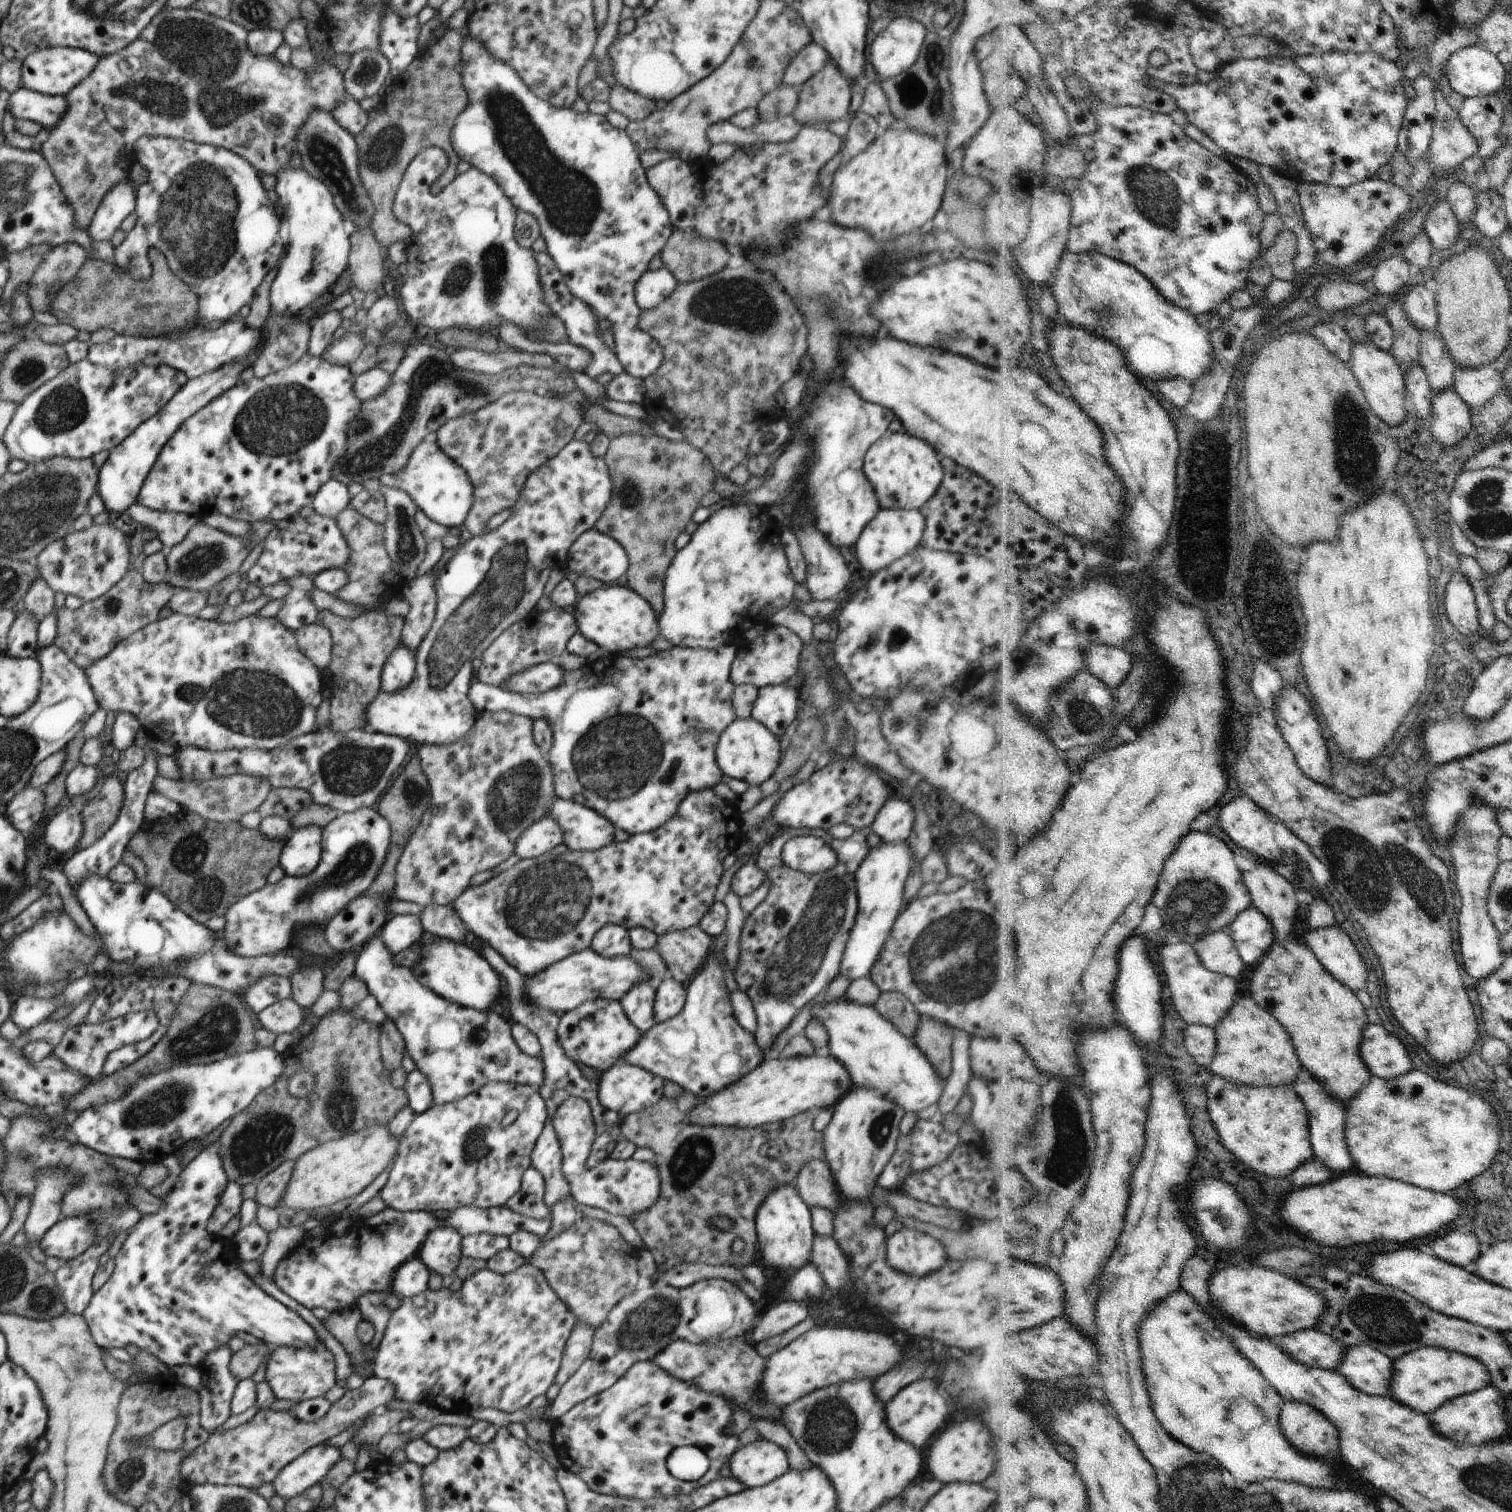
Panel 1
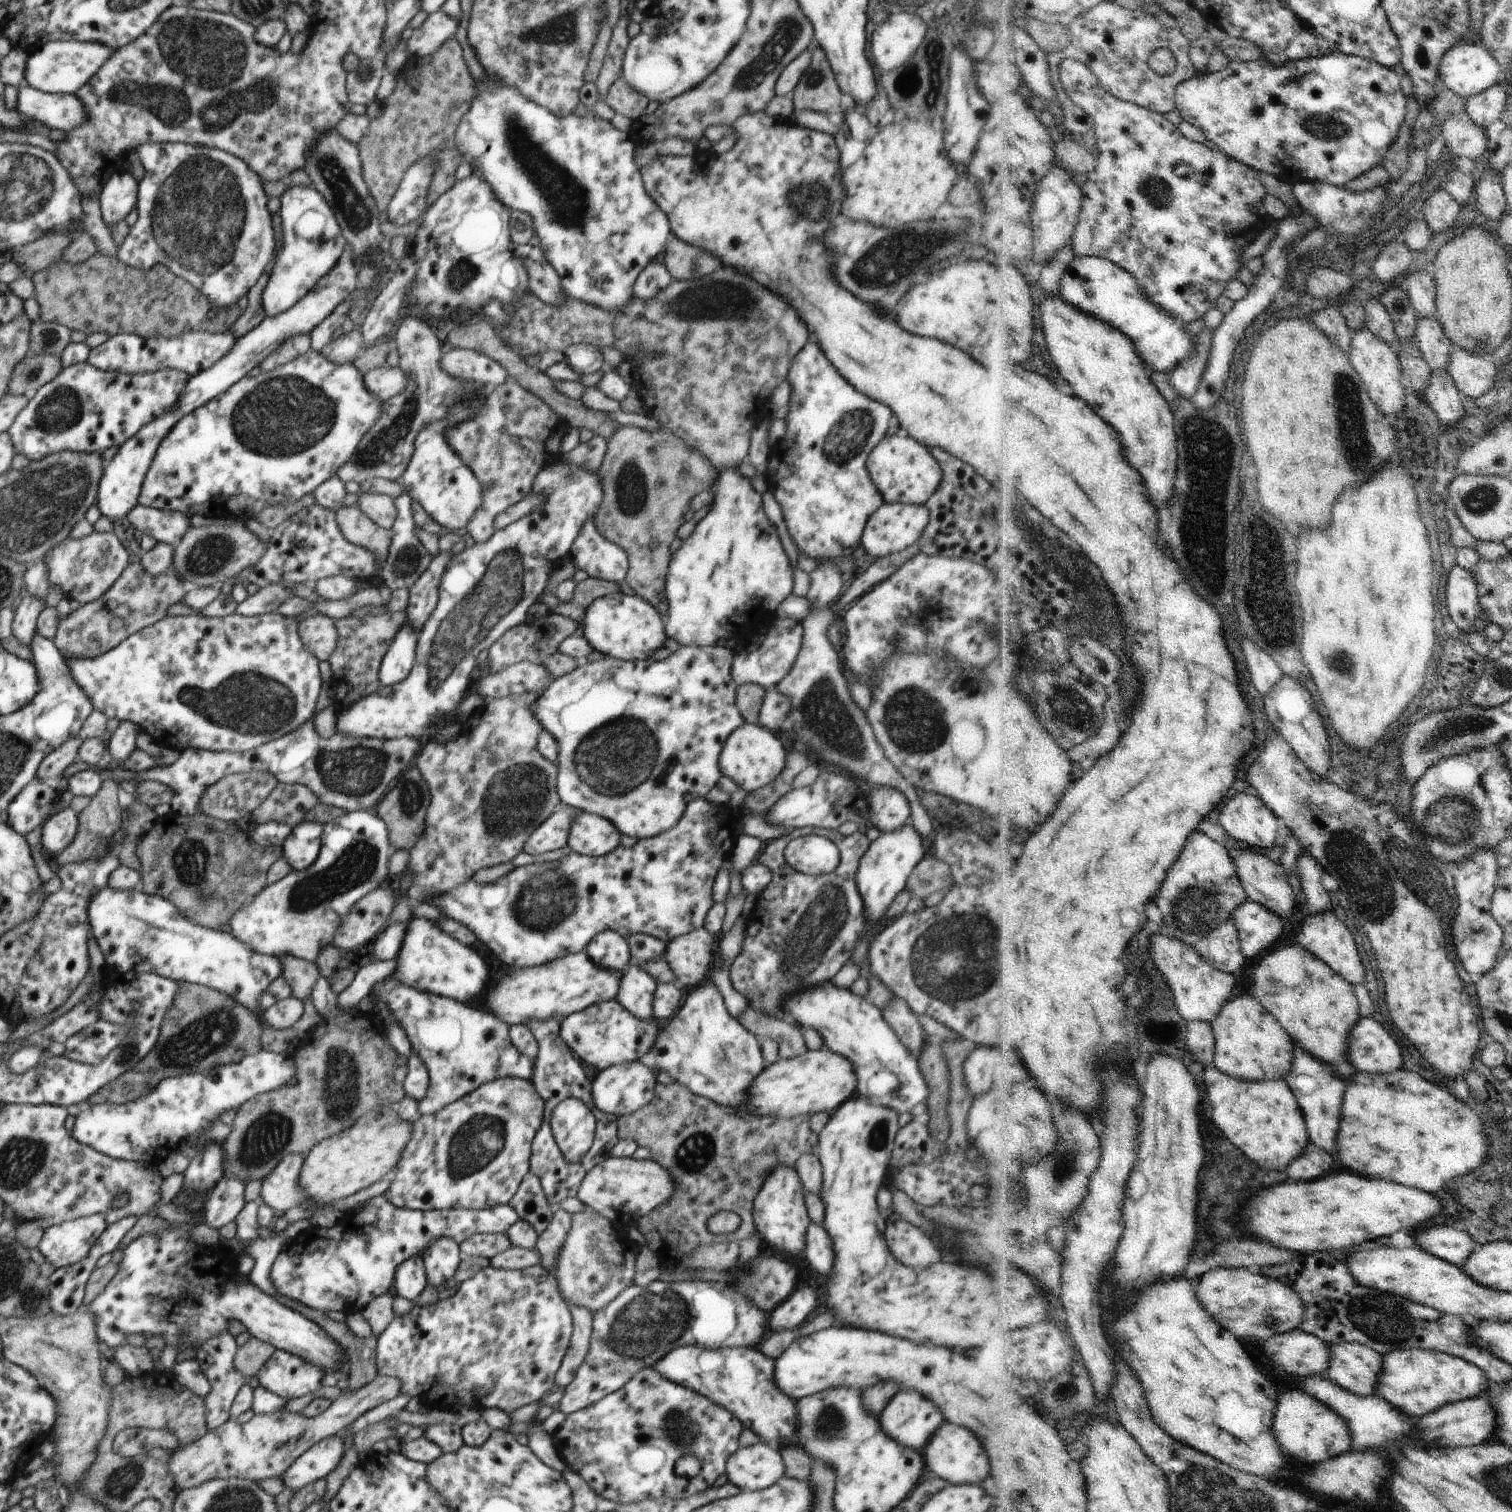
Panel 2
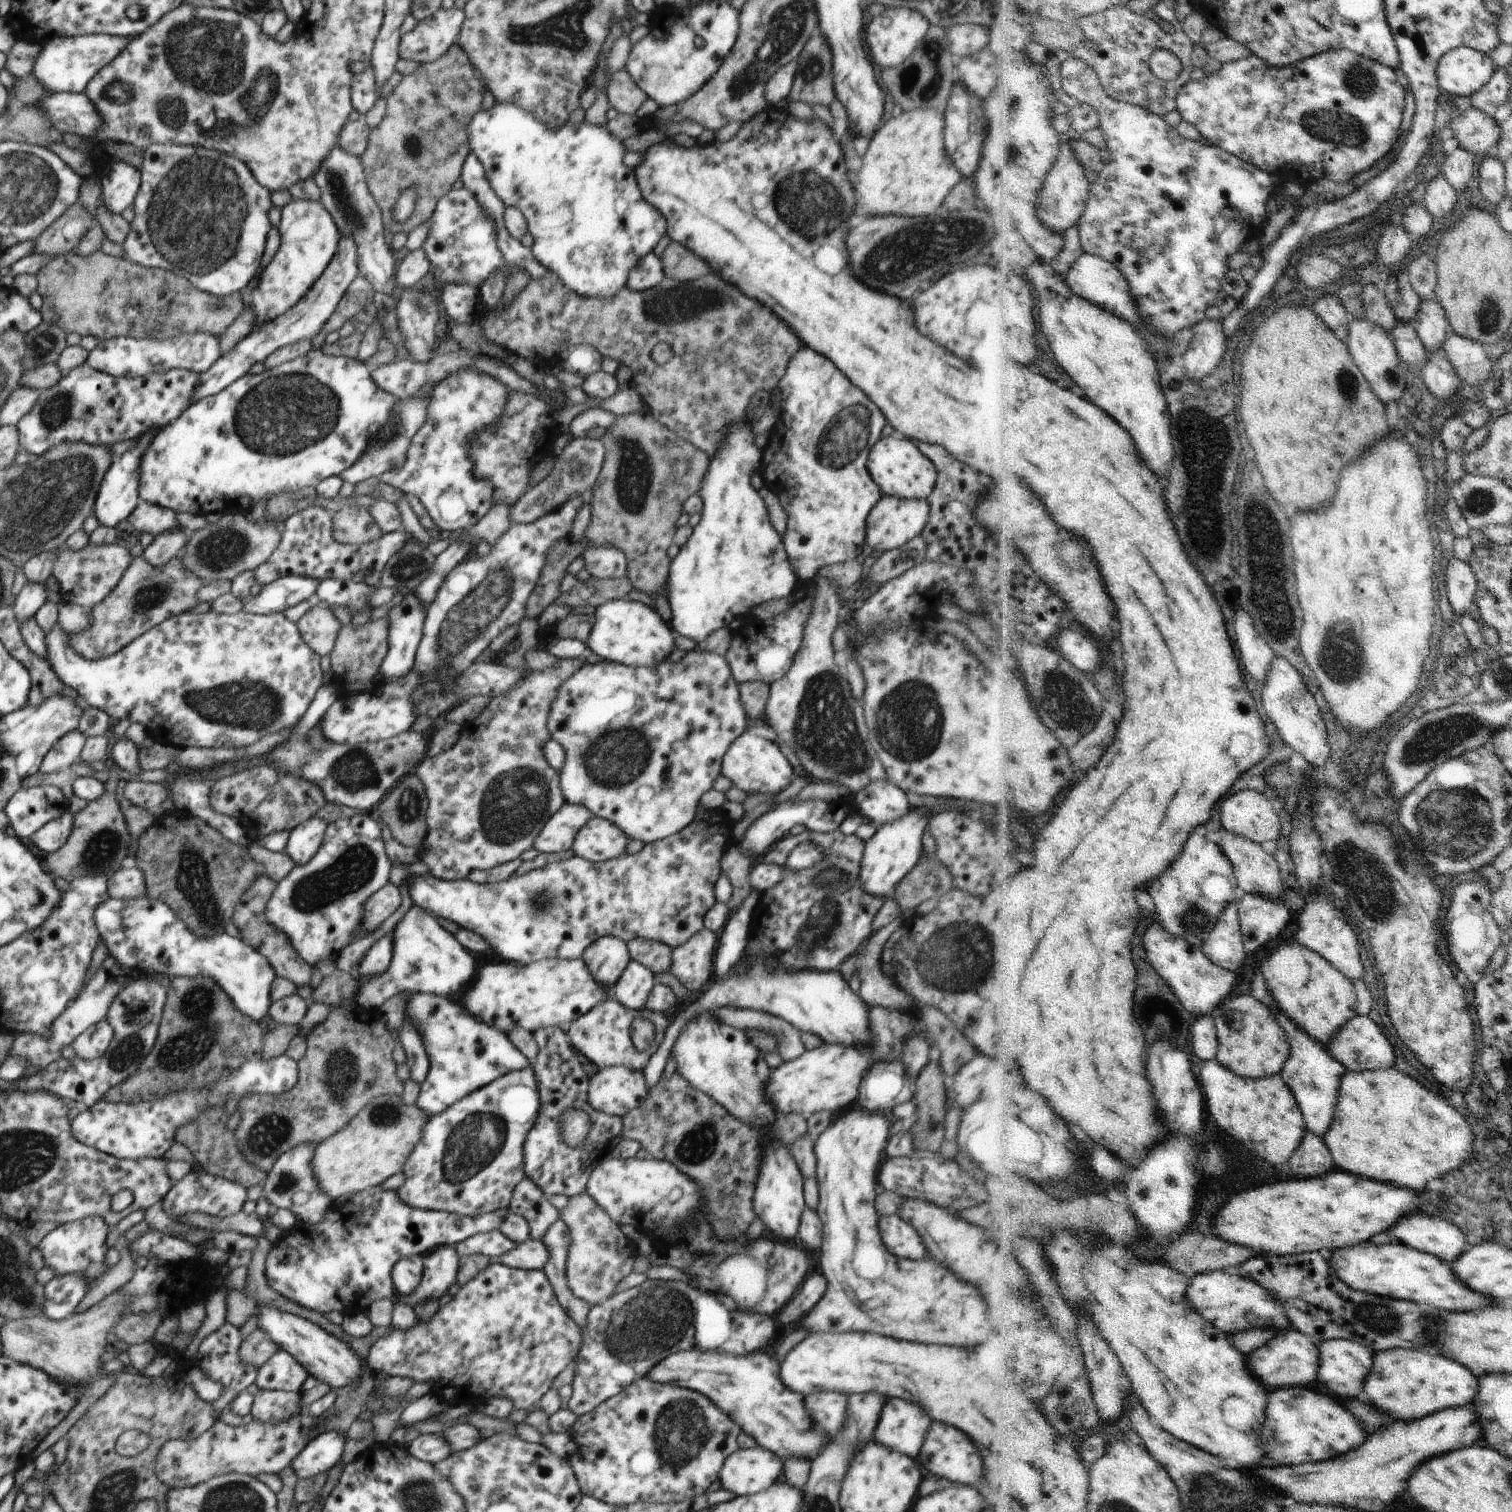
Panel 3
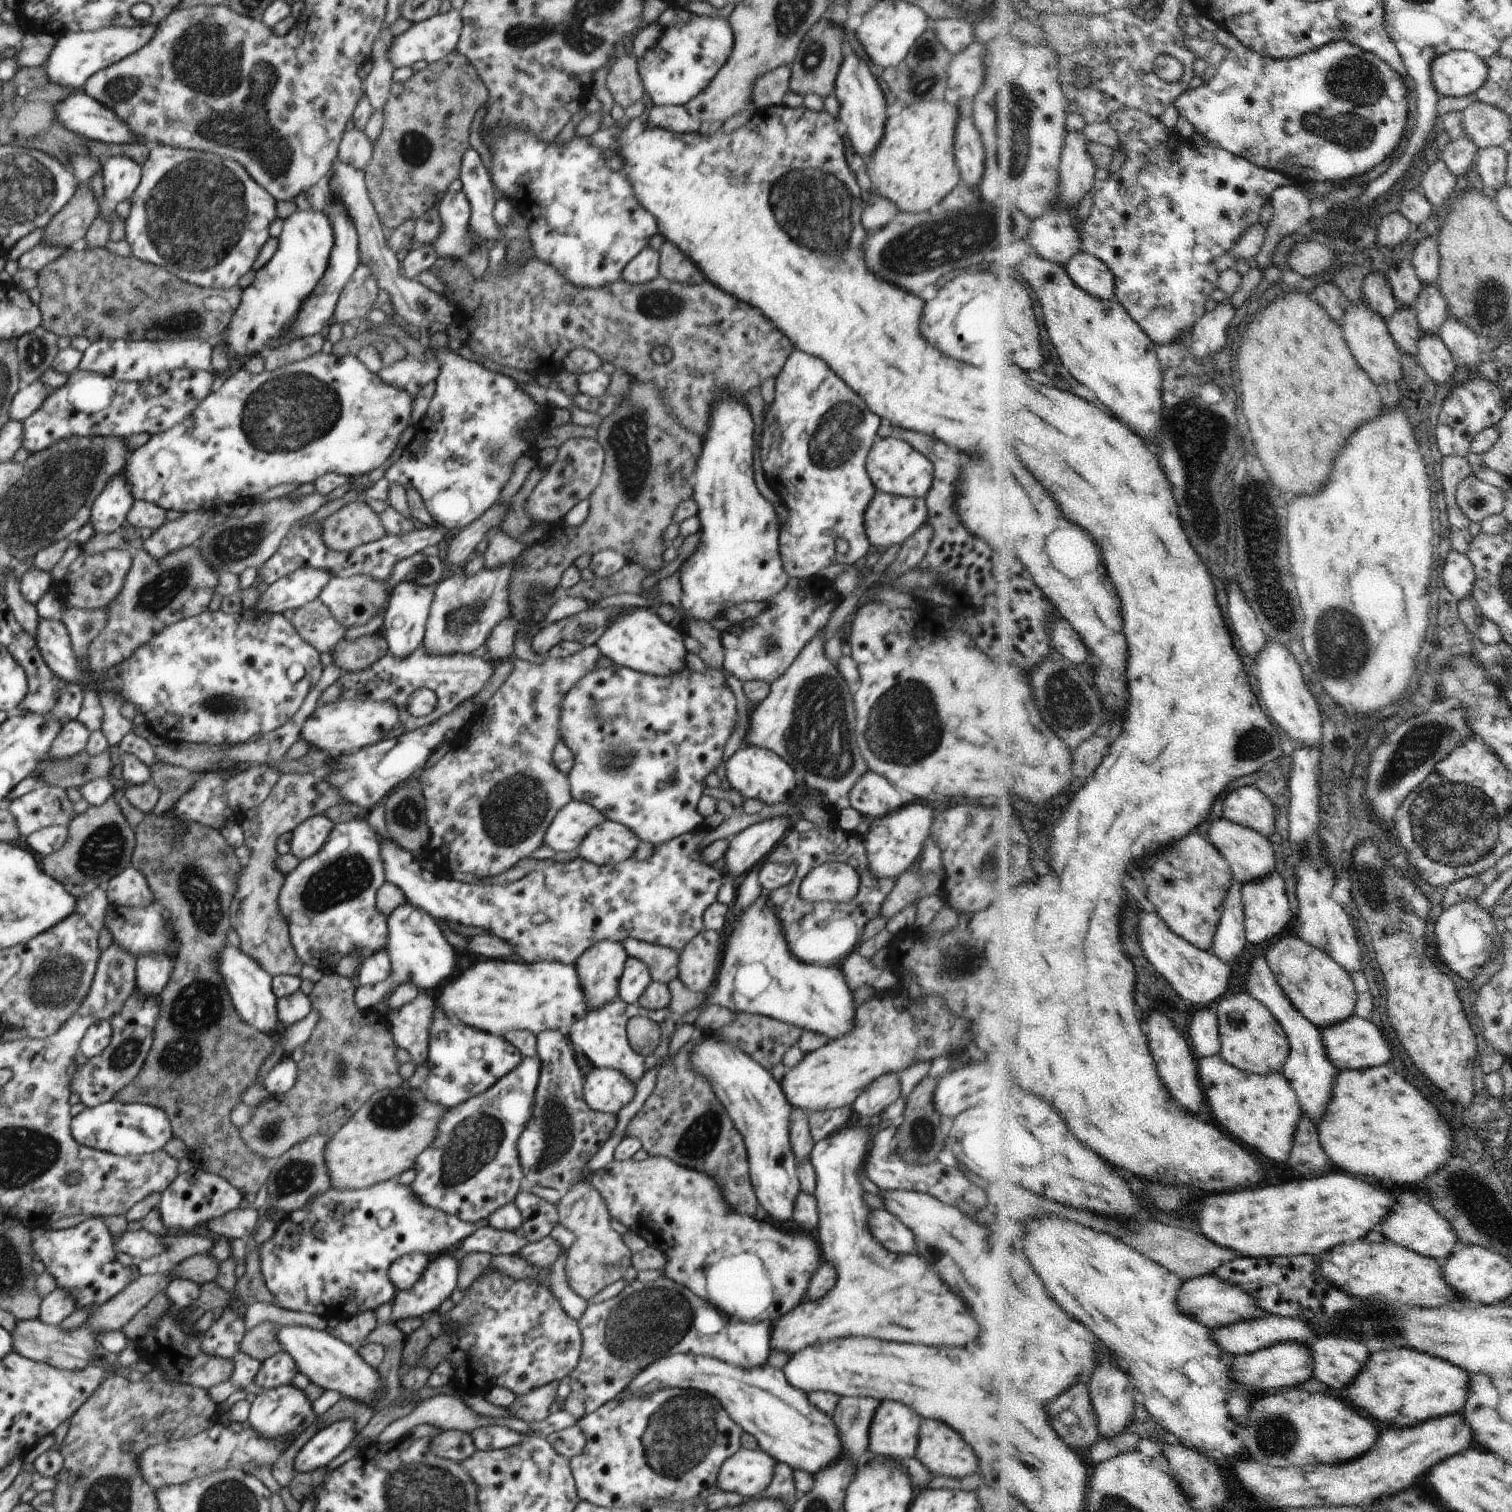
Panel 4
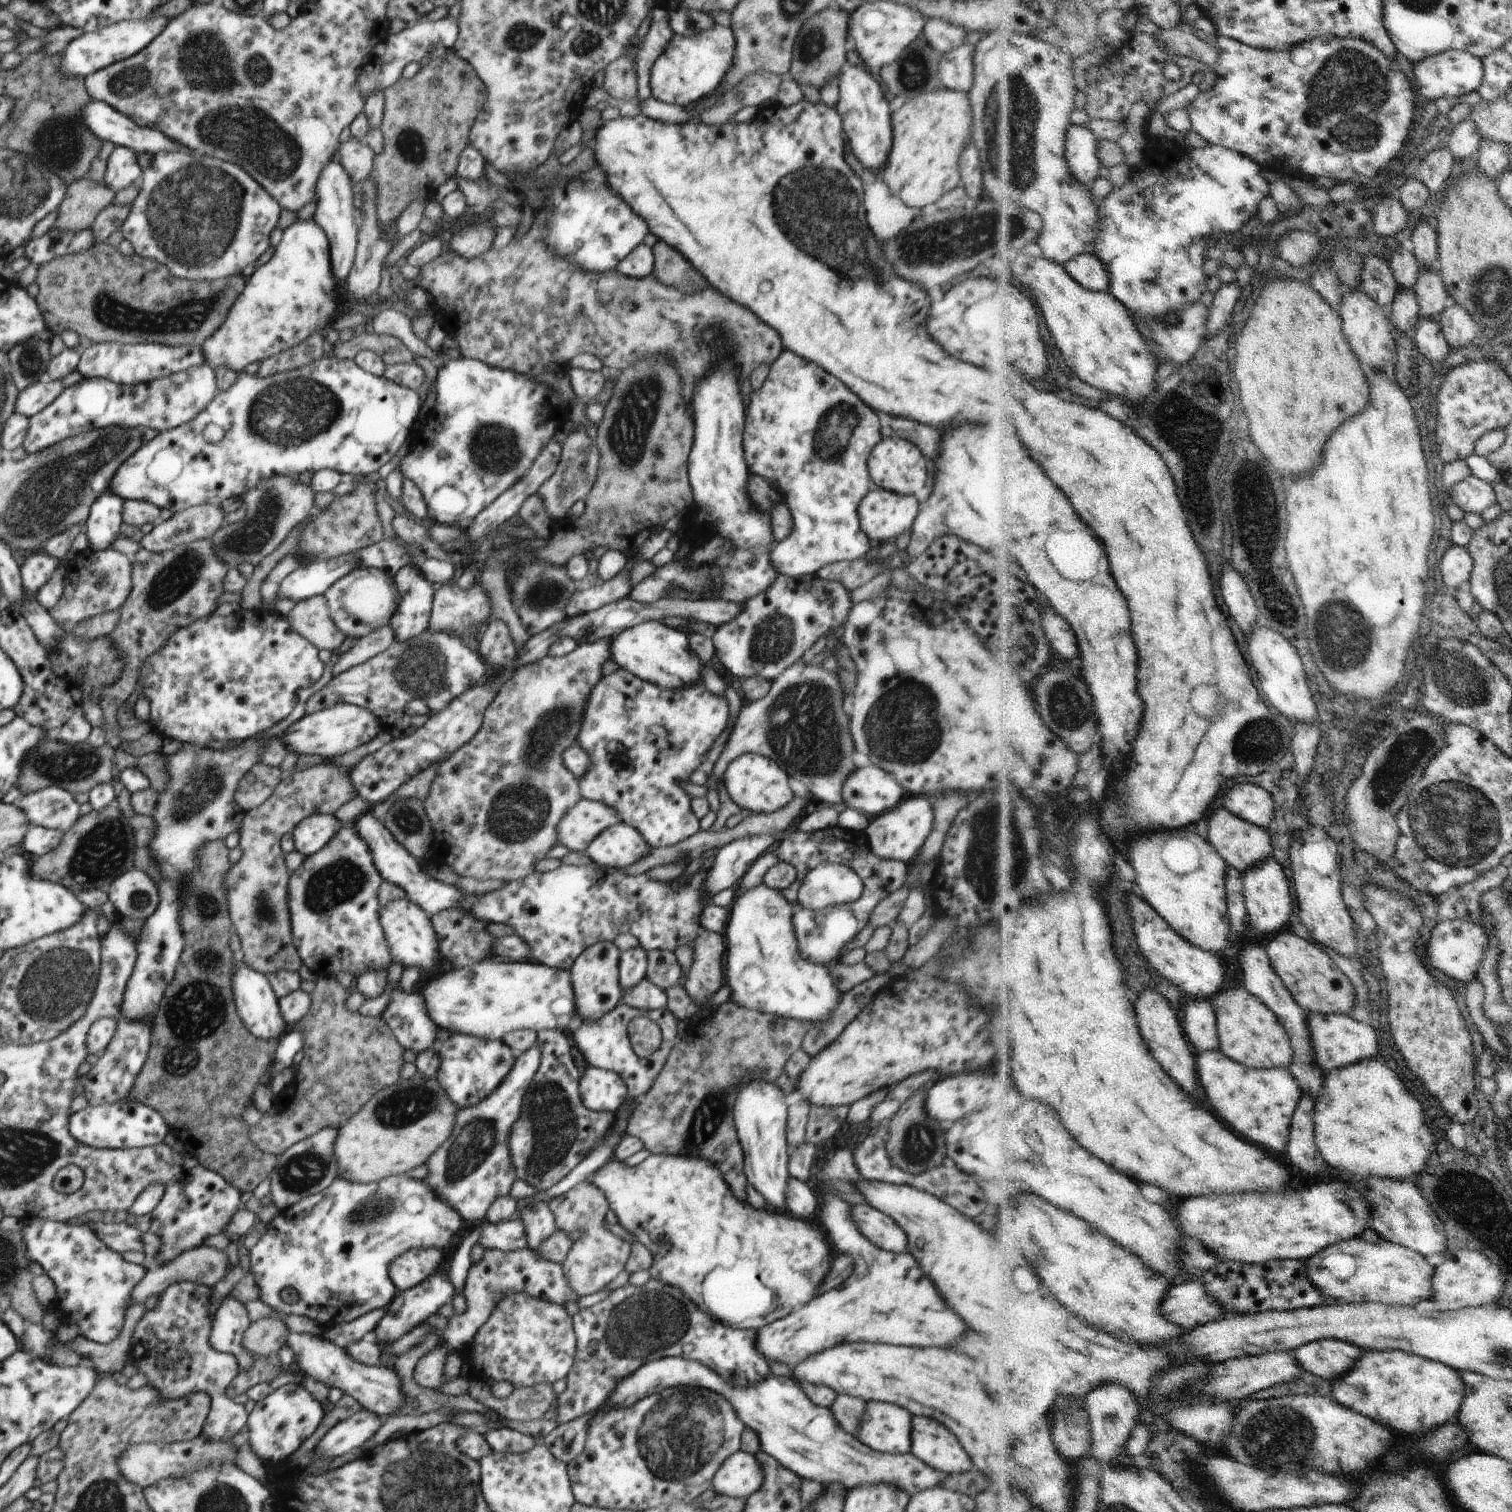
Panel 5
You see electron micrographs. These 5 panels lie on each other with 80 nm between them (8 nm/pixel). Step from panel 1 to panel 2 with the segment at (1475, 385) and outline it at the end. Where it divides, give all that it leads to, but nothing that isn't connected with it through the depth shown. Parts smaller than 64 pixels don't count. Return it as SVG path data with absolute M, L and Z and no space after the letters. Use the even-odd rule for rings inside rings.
M1453 345L1449 352L1447 371L1456 388L1472 400L1488 394L1494 388L1497 376L1497 368L1489 356L1480 356Z

